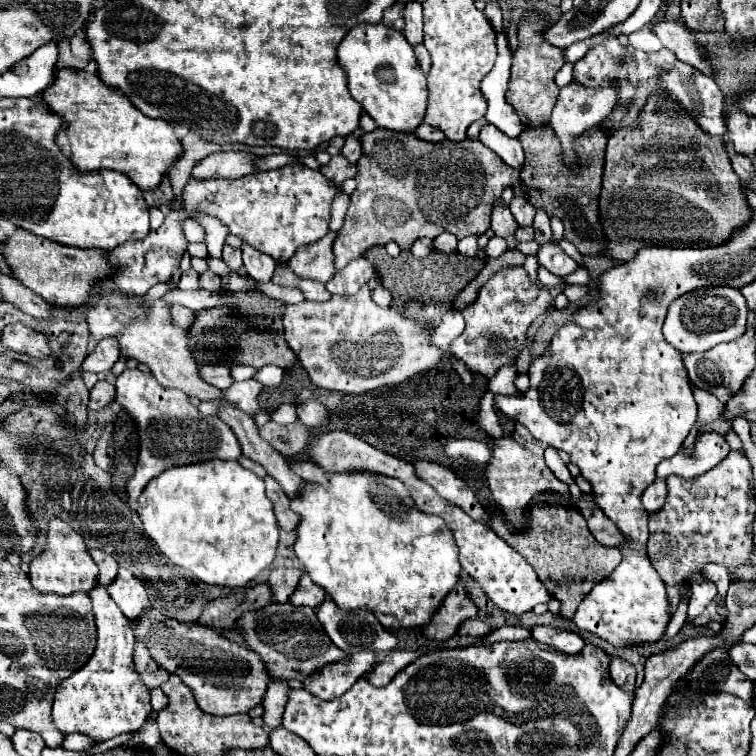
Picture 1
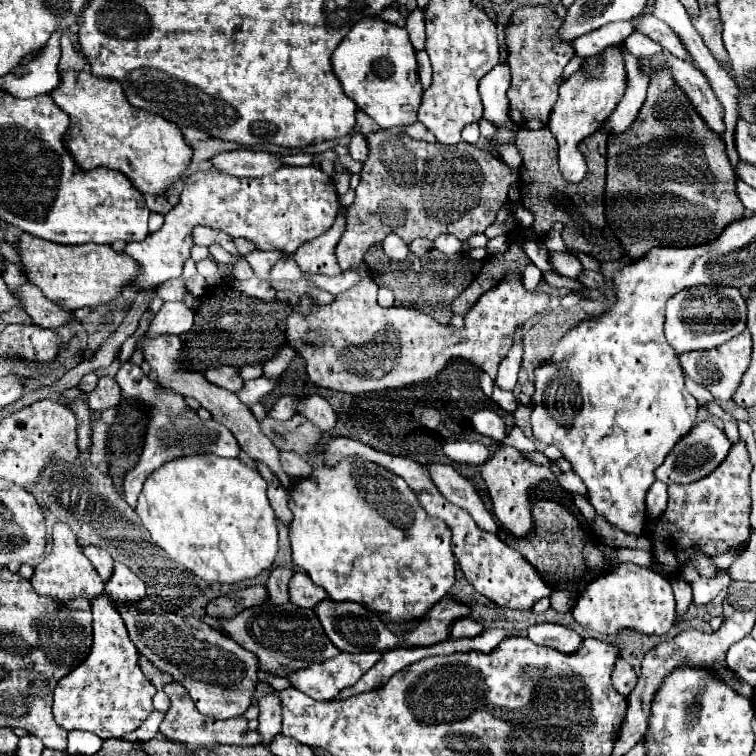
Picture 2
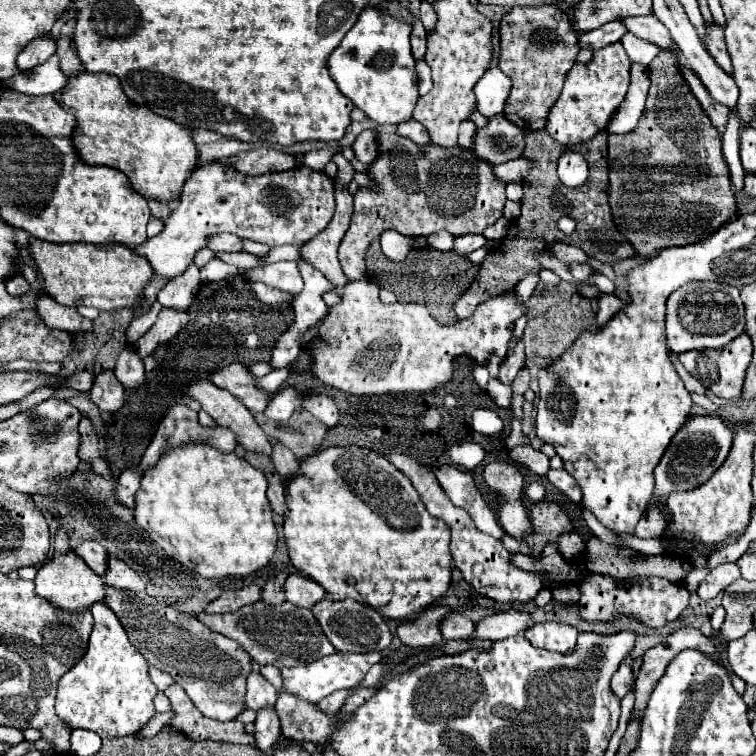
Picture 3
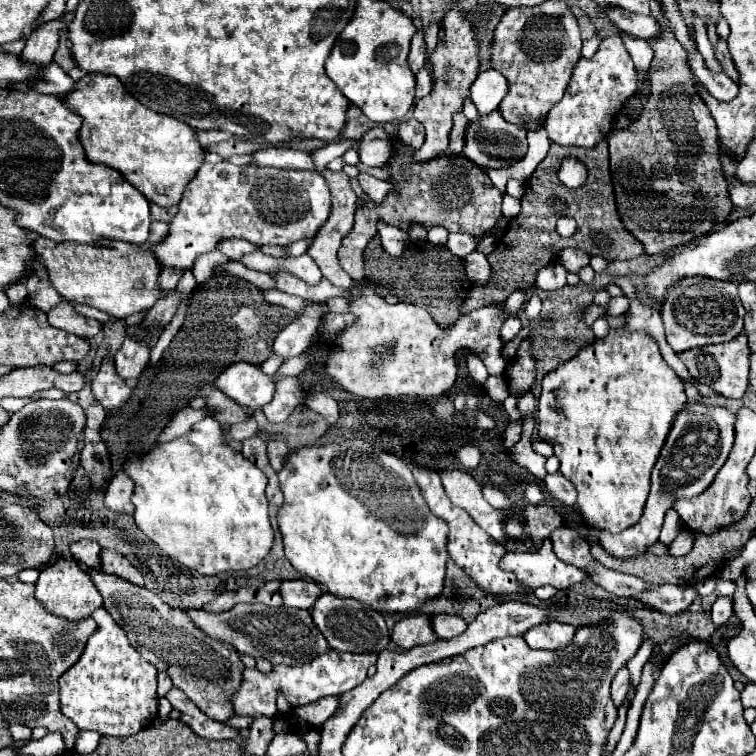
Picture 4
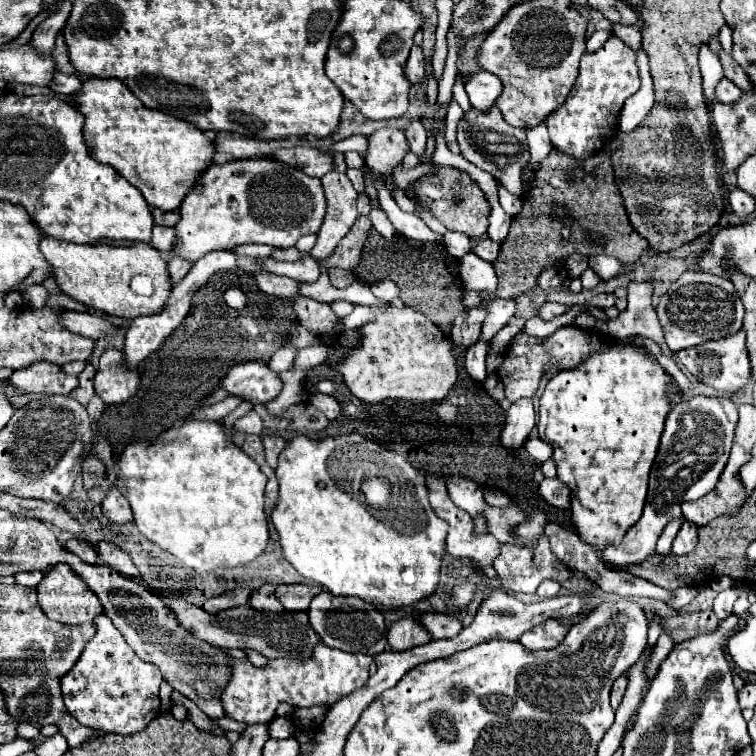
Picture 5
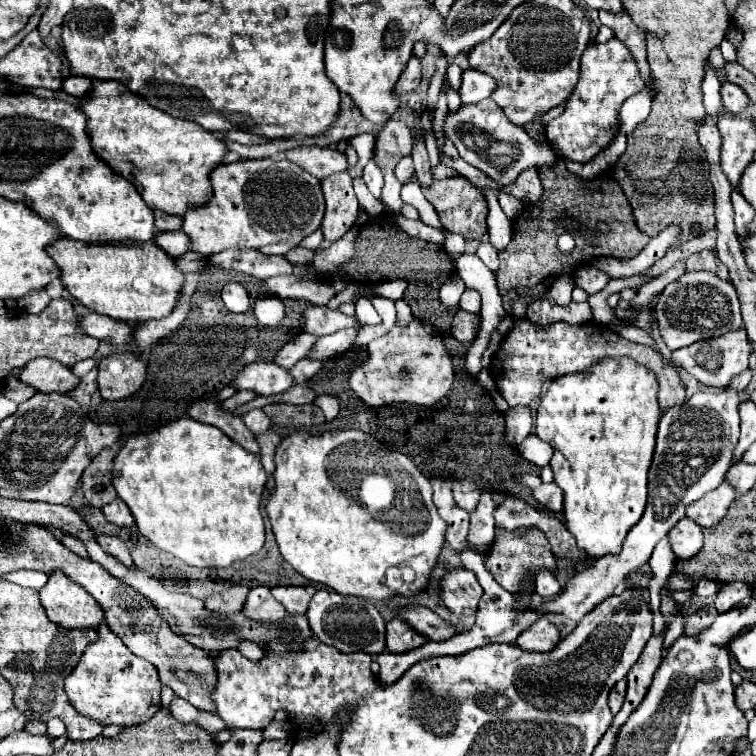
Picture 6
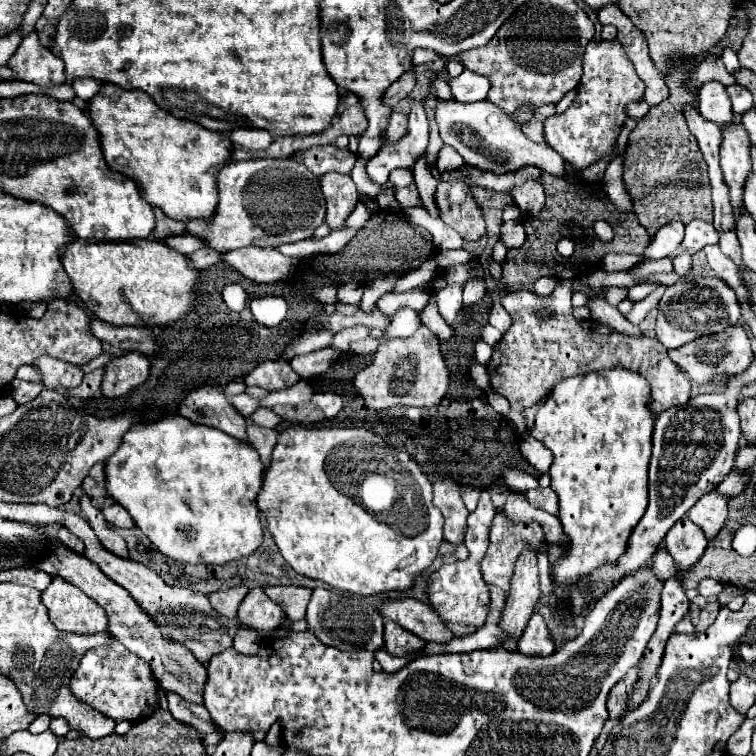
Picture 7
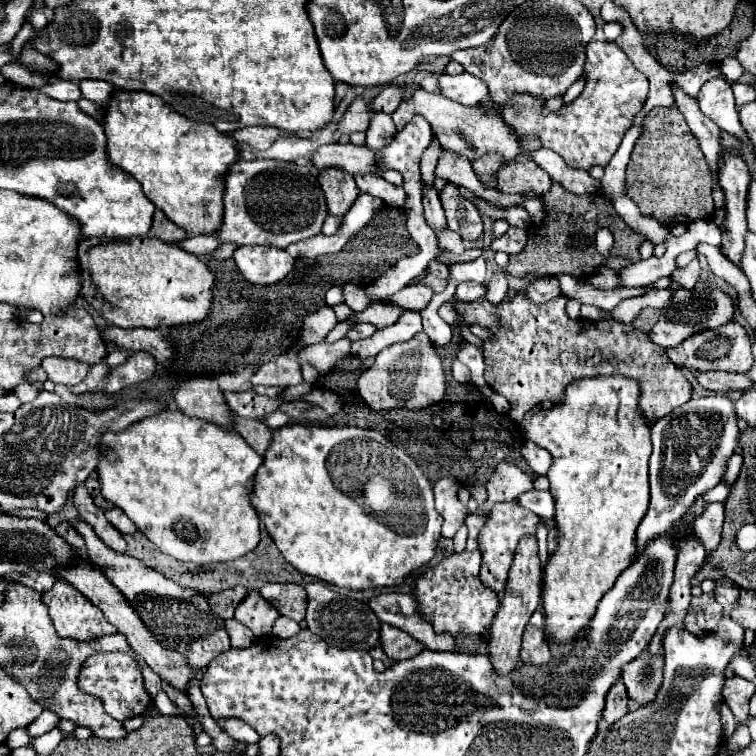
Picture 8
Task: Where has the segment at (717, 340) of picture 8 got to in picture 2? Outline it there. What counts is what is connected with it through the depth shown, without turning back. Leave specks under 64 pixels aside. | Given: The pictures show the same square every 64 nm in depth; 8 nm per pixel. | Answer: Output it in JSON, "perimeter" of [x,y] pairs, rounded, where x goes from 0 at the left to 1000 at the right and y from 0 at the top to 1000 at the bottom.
{"perimeter":[[[984,437],[979,444],[963,450],[960,455],[944,460],[944,463],[923,463],[923,466],[907,466],[899,468],[899,479],[905,492],[926,511],[939,516],[939,521],[947,529],[966,529],[992,481],[992,468],[995,468],[995,447],[992,439]]]}

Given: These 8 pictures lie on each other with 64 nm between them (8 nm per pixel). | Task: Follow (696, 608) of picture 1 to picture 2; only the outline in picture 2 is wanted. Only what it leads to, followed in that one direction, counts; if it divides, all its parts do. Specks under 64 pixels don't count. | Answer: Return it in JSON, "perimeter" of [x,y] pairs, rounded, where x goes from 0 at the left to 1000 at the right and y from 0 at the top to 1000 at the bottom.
{"perimeter":[[[910,743],[902,749],[902,765],[913,772],[915,778],[915,799],[918,802],[934,802],[937,796],[942,796],[955,780],[963,778],[966,770],[960,770],[960,754],[952,754],[952,759],[947,765],[931,765],[918,754],[918,746]]]}

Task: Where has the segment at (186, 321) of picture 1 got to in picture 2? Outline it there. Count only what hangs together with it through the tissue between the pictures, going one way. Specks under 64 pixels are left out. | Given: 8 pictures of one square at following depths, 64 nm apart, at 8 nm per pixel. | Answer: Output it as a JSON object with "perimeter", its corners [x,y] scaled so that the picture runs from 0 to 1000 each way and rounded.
{"perimeter":[[[217,399],[206,415],[193,444],[206,447],[212,442],[241,442],[249,439],[257,429],[257,413],[241,399]]]}

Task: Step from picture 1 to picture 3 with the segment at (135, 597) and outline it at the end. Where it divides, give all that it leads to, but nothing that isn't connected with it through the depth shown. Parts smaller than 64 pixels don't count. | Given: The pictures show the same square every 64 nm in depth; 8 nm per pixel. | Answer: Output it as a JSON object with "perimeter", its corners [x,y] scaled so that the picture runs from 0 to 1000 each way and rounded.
{"perimeter":[[[146,735],[143,741],[143,757],[138,762],[140,775],[148,778],[159,778],[164,783],[185,783],[193,778],[190,767],[183,762],[183,757],[177,757],[167,743]]]}

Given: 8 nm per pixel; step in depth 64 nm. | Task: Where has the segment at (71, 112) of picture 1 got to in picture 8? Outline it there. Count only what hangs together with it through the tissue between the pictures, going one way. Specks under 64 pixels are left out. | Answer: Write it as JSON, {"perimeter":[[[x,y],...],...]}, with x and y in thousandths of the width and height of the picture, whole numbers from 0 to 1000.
{"perimeter":[[[153,119],[148,124],[148,132],[143,132],[143,138],[135,140],[138,146],[138,156],[132,159],[132,164],[138,167],[138,177],[140,177],[140,204],[148,220],[161,222],[164,228],[169,228],[172,233],[177,233],[185,243],[188,251],[193,257],[193,262],[212,278],[217,278],[217,283],[235,296],[238,302],[243,302],[249,310],[283,310],[291,296],[294,296],[294,259],[296,259],[296,230],[304,222],[304,217],[310,217],[315,212],[315,190],[307,180],[302,177],[291,177],[286,169],[280,169],[280,164],[270,164],[270,161],[259,161],[259,159],[249,159],[243,153],[238,153],[235,148],[230,148],[222,138],[217,138],[209,127],[198,127],[196,122],[169,122],[169,119]]]}

